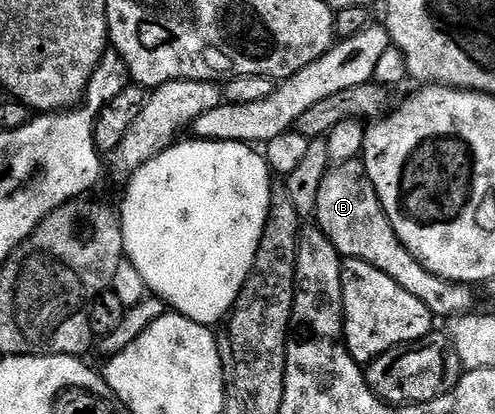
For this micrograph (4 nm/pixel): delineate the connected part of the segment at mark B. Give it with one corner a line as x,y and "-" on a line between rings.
361,161
331,165
323,178
323,183
320,184
320,190
312,199
314,199
314,214
318,217
316,219
318,229
324,232
324,236
328,236
336,252
343,258
364,260
372,264
372,268
380,268
380,272
392,276
392,280
396,280
400,288
412,292
412,296
416,296
416,300
420,300
420,304
424,304
430,313
439,319
447,320
469,314
475,309
474,294
470,291
473,289
469,285
449,282
428,272
428,268
424,268
424,264
420,264
416,256
412,256
412,252
404,248
400,236
396,236
380,204
376,188

